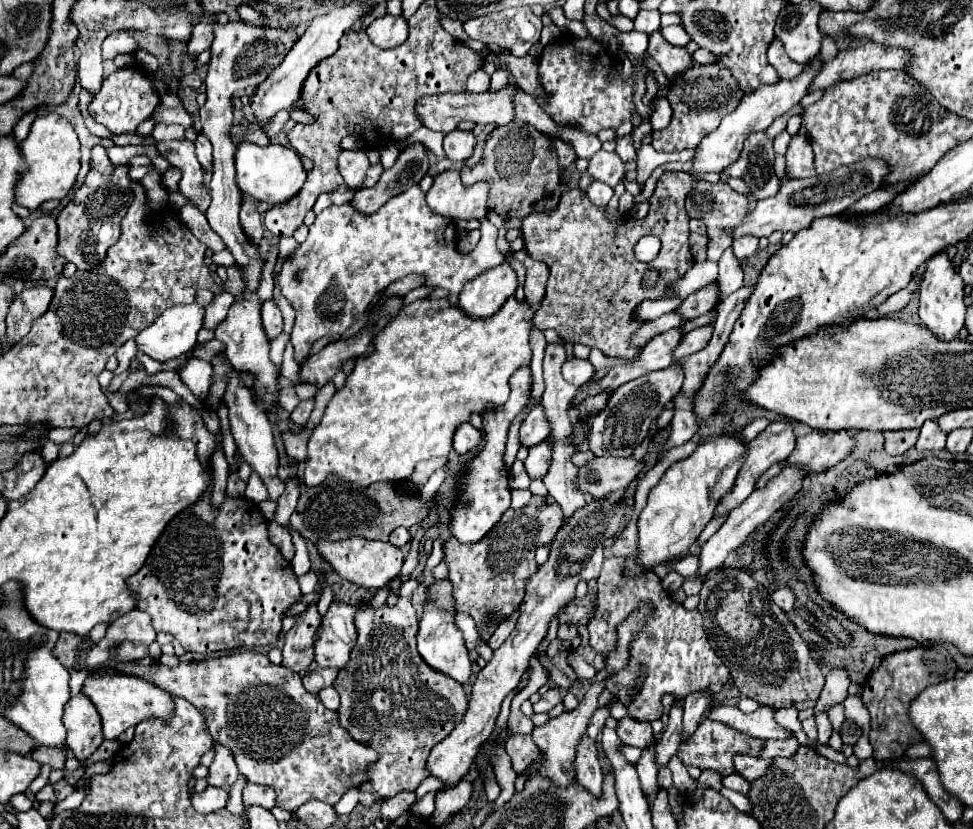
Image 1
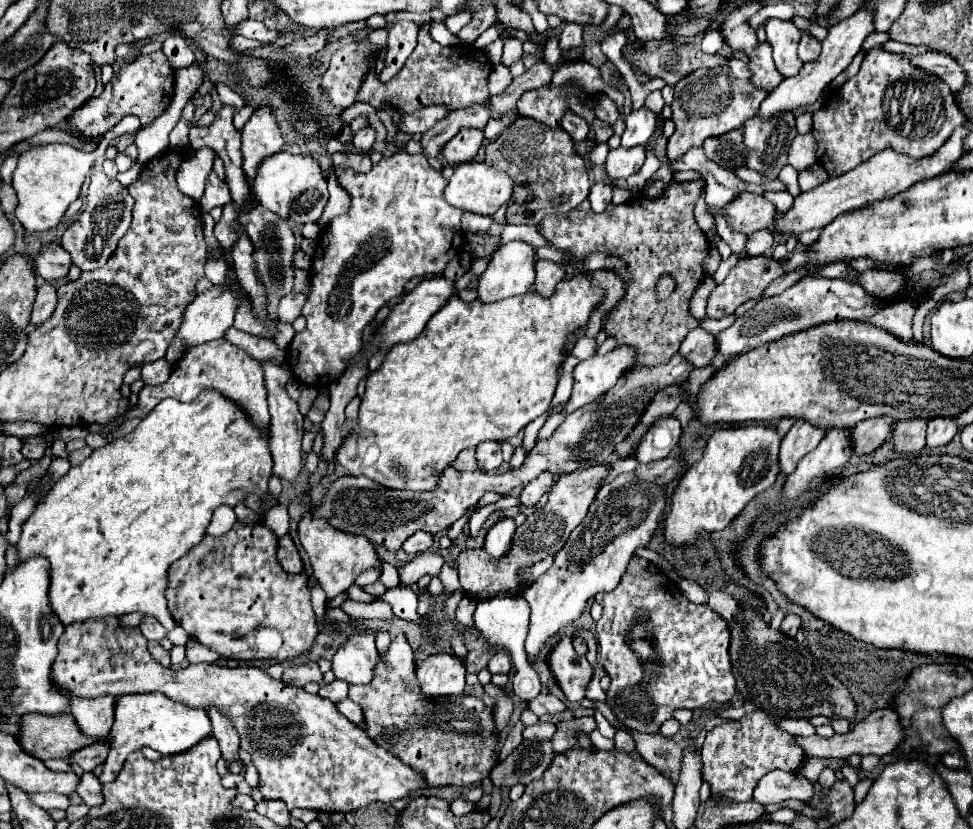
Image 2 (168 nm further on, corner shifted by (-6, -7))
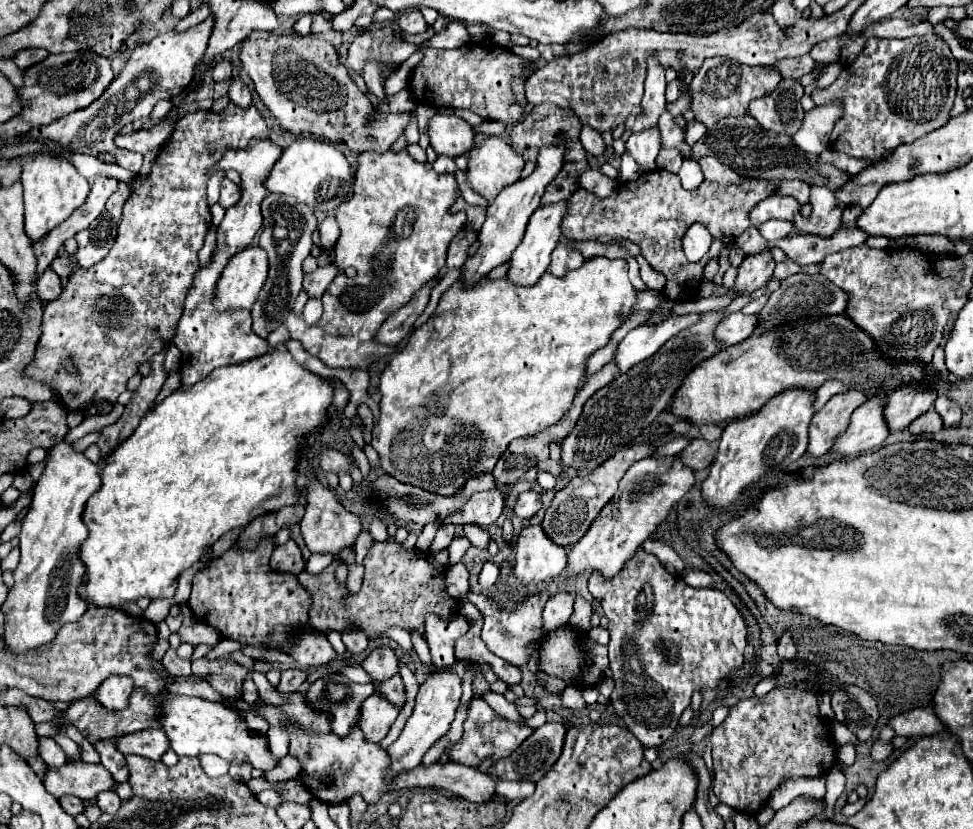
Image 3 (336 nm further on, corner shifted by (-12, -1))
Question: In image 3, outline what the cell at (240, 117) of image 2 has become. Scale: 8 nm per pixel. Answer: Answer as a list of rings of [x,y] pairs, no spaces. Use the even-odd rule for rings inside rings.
[[[229,104],[223,114],[213,114],[211,110],[185,114],[177,122],[173,136],[161,146],[151,172],[135,178],[135,192],[127,200],[127,206],[123,206],[123,222],[119,224],[119,234],[109,254],[89,270],[75,270],[65,282],[63,294],[45,306],[41,338],[25,374],[31,380],[51,386],[57,402],[65,410],[83,412],[89,404],[117,404],[119,394],[127,390],[127,382],[139,372],[139,366],[151,362],[155,354],[161,354],[167,344],[171,344],[183,314],[183,302],[193,286],[195,272],[199,270],[197,252],[211,226],[211,212],[205,196],[205,172],[219,162],[227,148],[245,148],[251,138],[269,138],[269,128],[255,106],[243,110]],[[67,360],[77,368],[75,374],[65,368]]]

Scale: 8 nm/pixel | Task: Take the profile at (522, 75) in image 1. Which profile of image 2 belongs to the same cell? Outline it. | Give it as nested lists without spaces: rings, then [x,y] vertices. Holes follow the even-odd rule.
[[[567,112],[567,114],[565,114],[561,128],[571,136],[571,140],[573,140],[575,144],[581,144],[581,142],[585,140],[587,132],[589,132],[589,124],[587,124],[581,116],[571,114],[571,112]]]

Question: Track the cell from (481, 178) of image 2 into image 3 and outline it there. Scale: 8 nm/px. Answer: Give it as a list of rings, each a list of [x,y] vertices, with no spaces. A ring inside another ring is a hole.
[[[489,136],[481,146],[469,152],[465,176],[473,192],[493,200],[505,186],[519,180],[523,166],[523,158],[519,158],[505,140]]]

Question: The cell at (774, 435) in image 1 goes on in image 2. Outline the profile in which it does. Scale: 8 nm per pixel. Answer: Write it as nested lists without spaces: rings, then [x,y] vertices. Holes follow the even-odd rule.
[[[797,420],[781,442],[781,452],[779,452],[781,472],[791,474],[797,468],[797,462],[813,448],[817,448],[825,432],[827,430],[823,428],[813,428],[813,424],[805,424],[805,420]]]

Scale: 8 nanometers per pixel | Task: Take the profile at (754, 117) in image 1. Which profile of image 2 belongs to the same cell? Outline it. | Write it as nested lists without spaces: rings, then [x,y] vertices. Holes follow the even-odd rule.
[[[861,8],[857,10],[853,16],[849,16],[847,20],[841,20],[839,24],[835,24],[833,28],[829,28],[829,34],[827,38],[821,42],[823,48],[821,48],[821,56],[813,62],[807,62],[801,66],[801,72],[793,78],[783,78],[783,82],[761,102],[761,108],[759,108],[759,116],[761,118],[771,118],[773,114],[777,112],[783,112],[783,110],[795,110],[797,106],[811,106],[819,94],[823,92],[823,88],[837,76],[841,74],[853,60],[853,56],[861,50],[861,44],[863,40],[875,32],[875,26],[873,26],[873,12],[869,8]]]

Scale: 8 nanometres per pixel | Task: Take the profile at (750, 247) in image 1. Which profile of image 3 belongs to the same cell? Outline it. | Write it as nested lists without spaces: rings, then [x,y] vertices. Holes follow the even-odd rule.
[[[767,220],[765,224],[759,226],[761,236],[763,236],[765,240],[769,240],[769,242],[789,236],[791,230],[793,230],[793,222],[783,222],[783,220]]]

